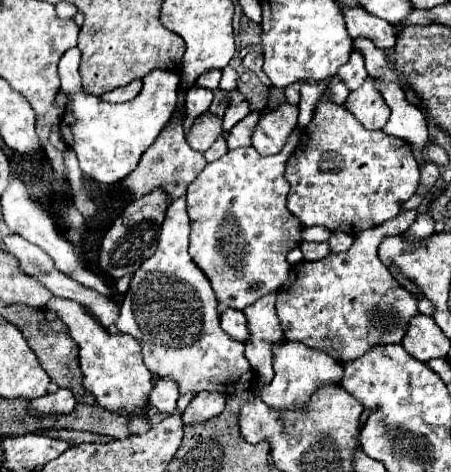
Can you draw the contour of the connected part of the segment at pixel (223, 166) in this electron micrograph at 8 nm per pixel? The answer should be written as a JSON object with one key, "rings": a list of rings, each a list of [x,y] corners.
{"rings":[[[296,128],[286,140],[286,148],[282,148],[276,156],[260,156],[252,146],[238,148],[226,152],[226,156],[216,162],[206,164],[206,168],[198,174],[198,178],[188,186],[188,216],[190,216],[190,256],[200,270],[208,276],[212,290],[228,308],[244,310],[254,304],[258,298],[276,292],[286,284],[290,274],[290,264],[286,262],[286,254],[300,246],[302,242],[302,224],[294,214],[286,208],[286,194],[290,184],[286,182],[284,170],[290,154],[300,144],[302,130]]]}

